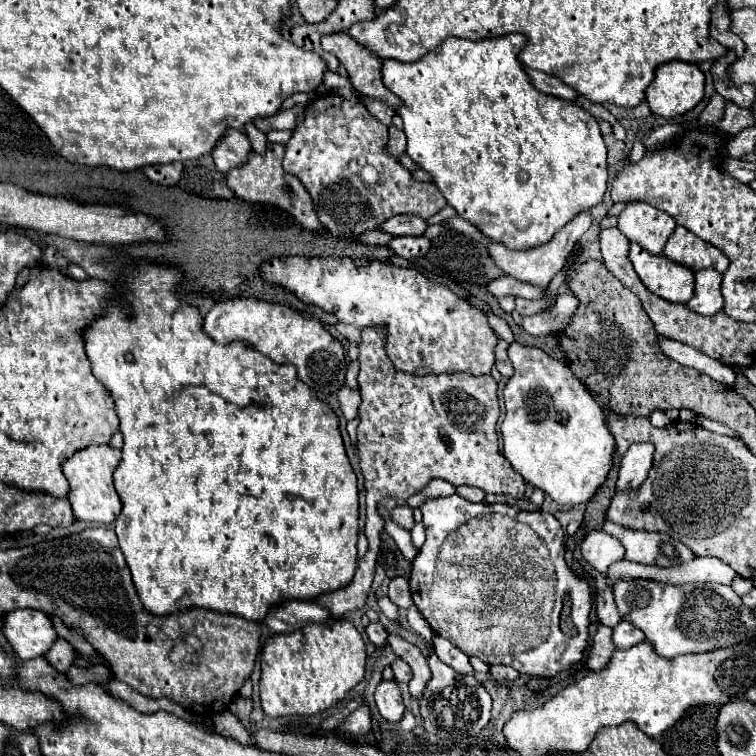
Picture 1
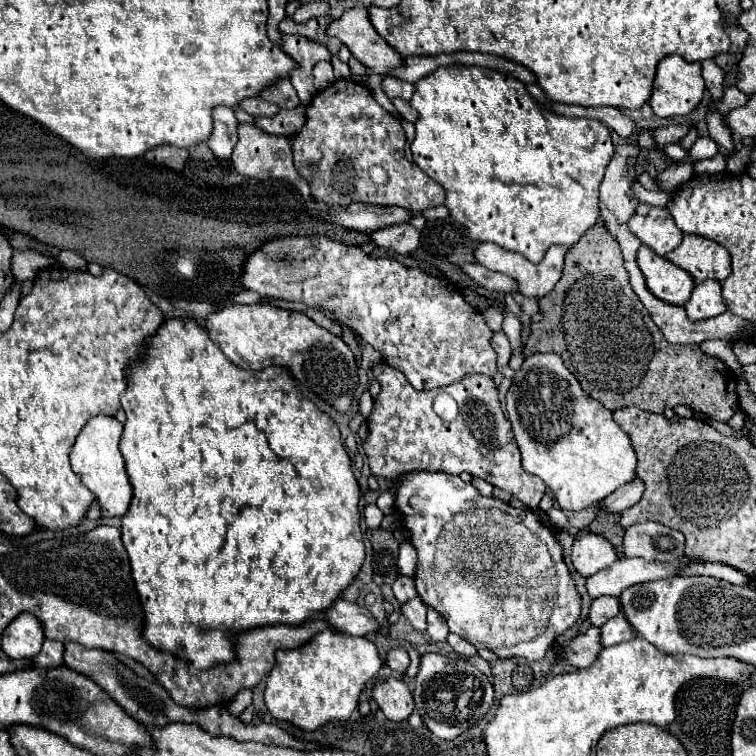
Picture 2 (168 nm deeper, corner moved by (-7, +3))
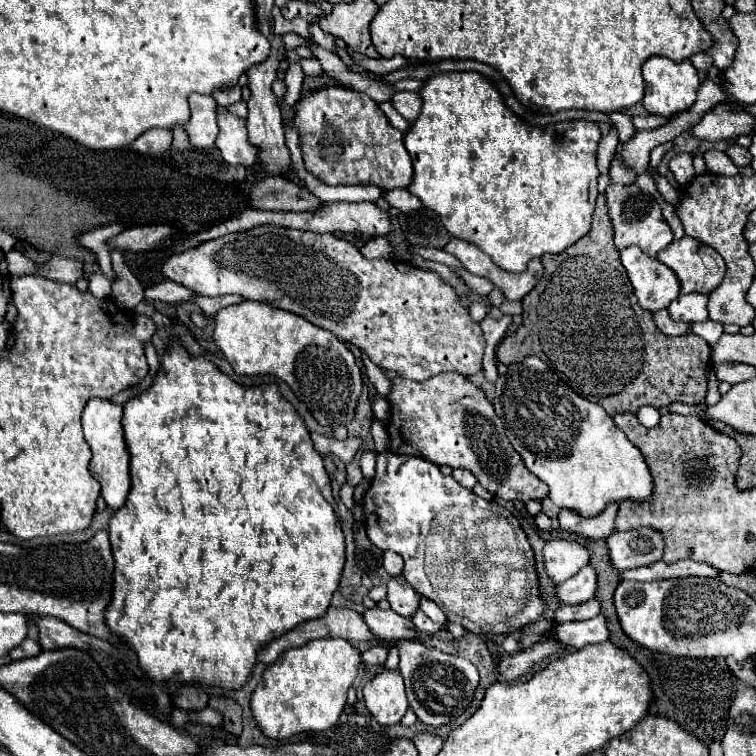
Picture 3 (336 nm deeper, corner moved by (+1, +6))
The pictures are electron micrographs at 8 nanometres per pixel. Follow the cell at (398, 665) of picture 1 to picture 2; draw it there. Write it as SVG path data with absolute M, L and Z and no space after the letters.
M401 647L387 651L387 655L385 655L385 665L387 665L389 669L393 669L395 673L403 675L403 673L407 671L407 665L409 665L407 651L405 651L405 649L401 649Z

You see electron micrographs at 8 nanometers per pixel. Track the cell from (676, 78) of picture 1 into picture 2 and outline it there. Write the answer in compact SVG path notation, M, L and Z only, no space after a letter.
M665 57L657 65L657 75L653 81L653 95L649 99L649 105L653 107L655 115L659 117L685 117L689 115L703 99L705 93L705 83L701 77L701 63L687 63L683 59L675 57Z

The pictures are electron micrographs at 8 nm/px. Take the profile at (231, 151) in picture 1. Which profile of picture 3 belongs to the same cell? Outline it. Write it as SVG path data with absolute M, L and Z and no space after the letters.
M191 94L191 120L185 124L189 140L195 148L213 148L219 136L217 126L217 102L205 94Z

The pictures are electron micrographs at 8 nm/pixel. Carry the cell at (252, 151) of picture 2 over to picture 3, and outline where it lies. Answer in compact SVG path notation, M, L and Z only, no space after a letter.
M221 112L217 116L221 128L215 146L219 148L223 160L231 166L253 166L259 162L259 148L255 148L247 138L245 120L231 112Z

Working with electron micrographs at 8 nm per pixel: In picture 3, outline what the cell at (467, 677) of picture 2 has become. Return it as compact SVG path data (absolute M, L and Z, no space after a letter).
M403 640L399 644L399 658L399 672L405 678L409 706L415 712L417 720L431 728L439 728L467 710L473 700L475 688L479 686L479 672L467 658L443 654L441 650L425 648L423 644L409 640Z

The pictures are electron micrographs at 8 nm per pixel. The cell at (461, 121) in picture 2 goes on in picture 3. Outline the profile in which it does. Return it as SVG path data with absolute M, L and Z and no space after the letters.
M439 72L439 74L431 76L423 82L423 88L419 90L419 96L423 100L421 114L417 116L417 120L411 124L409 132L405 134L407 136L405 138L407 152L413 160L413 182L409 186L409 192L415 194L427 208L435 210L441 216L443 226L447 228L447 232L451 236L473 242L485 254L489 254L493 258L493 262L499 264L501 268L505 268L509 272L523 272L527 268L529 260L541 258L547 252L559 254L589 232L591 216L593 216L593 210L595 210L595 200L599 196L599 192L597 192L597 176L599 176L597 146L599 146L599 140L601 140L601 130L595 122L581 118L581 120L569 120L569 122L553 123L549 126L531 126L507 108L507 104L503 100L501 92L497 90L497 86L489 78L481 76L479 72Z

